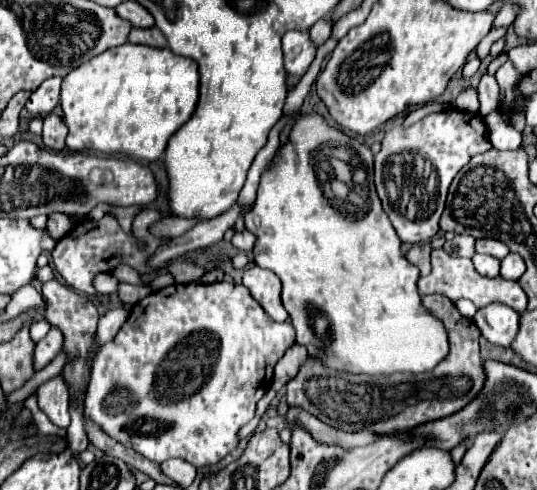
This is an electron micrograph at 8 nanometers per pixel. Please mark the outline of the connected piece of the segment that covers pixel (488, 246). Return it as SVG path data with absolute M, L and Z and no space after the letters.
M478 239L476 241L476 251L492 255L496 259L504 259L510 253L510 249L502 241L498 241L498 239Z

